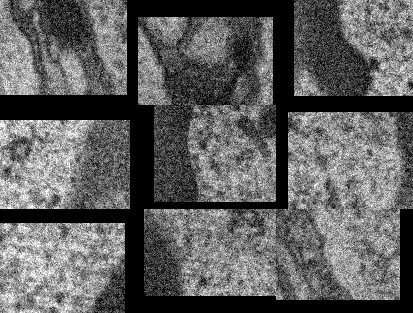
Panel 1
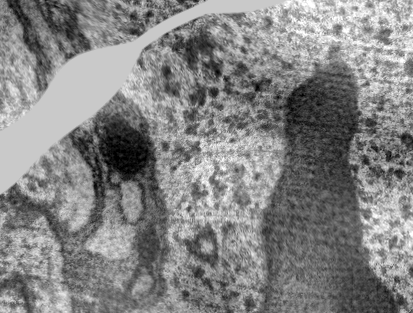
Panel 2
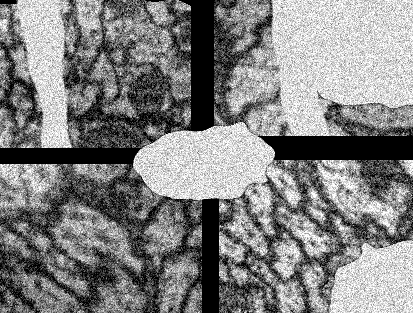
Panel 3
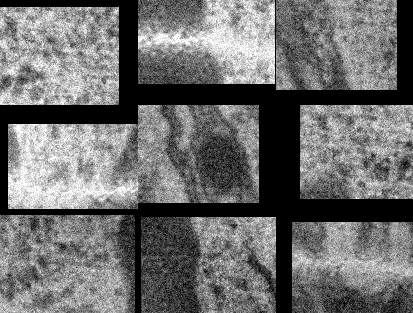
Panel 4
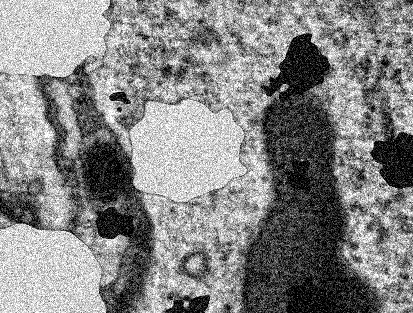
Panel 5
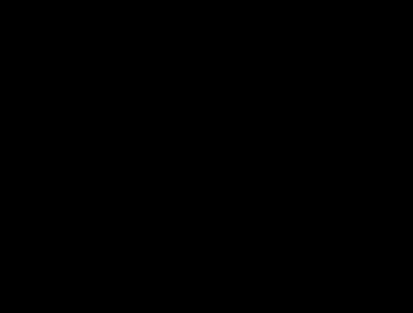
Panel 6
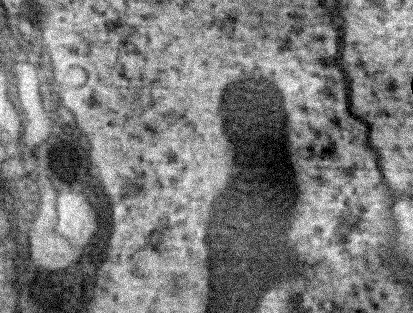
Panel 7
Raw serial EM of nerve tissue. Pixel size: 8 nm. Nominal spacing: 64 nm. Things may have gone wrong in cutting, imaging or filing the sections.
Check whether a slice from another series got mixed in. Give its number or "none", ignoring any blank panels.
3

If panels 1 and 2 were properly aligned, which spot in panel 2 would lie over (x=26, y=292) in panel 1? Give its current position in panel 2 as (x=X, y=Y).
(x=222, y=75)

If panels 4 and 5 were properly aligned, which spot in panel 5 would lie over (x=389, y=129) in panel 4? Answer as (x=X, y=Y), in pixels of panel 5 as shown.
(x=369, y=29)

